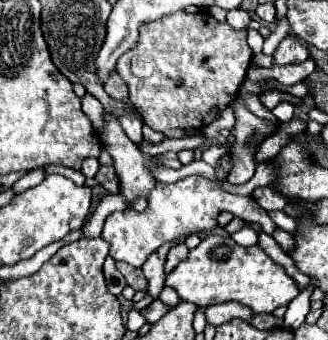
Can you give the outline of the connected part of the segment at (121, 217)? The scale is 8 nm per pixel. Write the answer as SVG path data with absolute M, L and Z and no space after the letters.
M189 175L175 183L155 183L153 191L147 197L147 209L141 213L121 211L111 213L103 225L101 237L111 243L111 257L125 261L133 267L141 267L147 257L159 249L163 243L177 239L185 233L211 233L217 227L217 215L221 211L231 211L235 217L241 217L249 223L261 223L263 231L273 235L277 225L271 221L265 209L261 209L253 197L241 197L219 189L217 183L203 175Z

